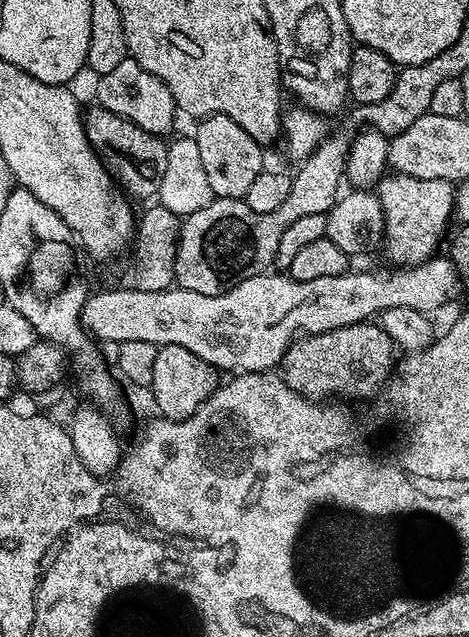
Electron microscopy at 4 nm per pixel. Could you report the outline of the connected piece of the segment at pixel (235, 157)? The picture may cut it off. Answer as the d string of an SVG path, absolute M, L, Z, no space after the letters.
M212 114L208 118L201 118L195 126L194 137L213 195L218 198L243 198L246 188L250 188L250 183L266 169L265 151L260 143L253 140L225 114Z

